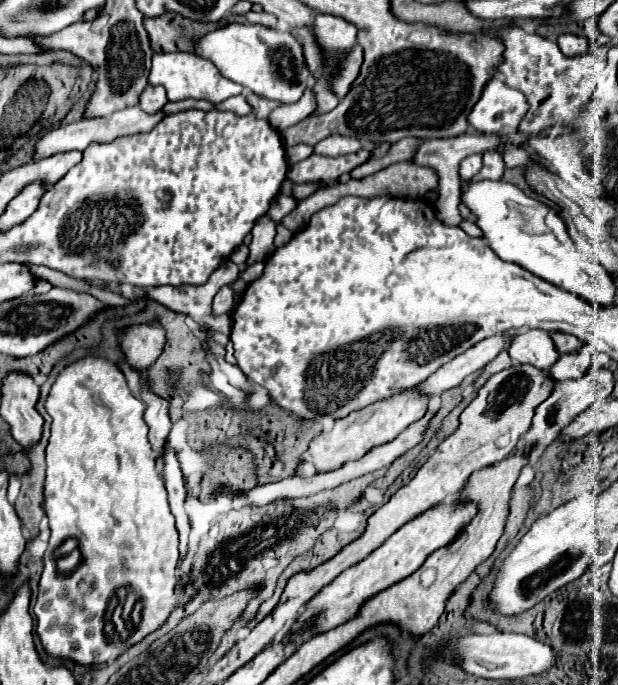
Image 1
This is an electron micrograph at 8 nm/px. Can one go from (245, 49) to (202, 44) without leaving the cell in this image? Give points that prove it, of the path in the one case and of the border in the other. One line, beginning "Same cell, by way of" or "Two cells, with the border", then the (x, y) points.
Same cell, by way of (223, 47)

